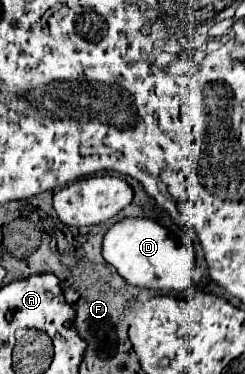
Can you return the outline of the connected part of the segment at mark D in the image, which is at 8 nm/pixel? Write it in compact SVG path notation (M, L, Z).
M128 217L114 223L104 235L104 259L116 267L126 283L146 289L184 291L192 287L194 247L176 243L168 229L148 217Z

